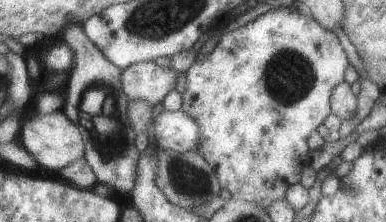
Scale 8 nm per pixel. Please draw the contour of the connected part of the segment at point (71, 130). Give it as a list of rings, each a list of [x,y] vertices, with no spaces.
[[[61,111],[50,112],[46,116],[30,113],[28,120],[22,120],[20,126],[21,145],[33,156],[37,164],[46,170],[60,170],[64,164],[80,160],[84,156],[82,136],[78,128]]]

